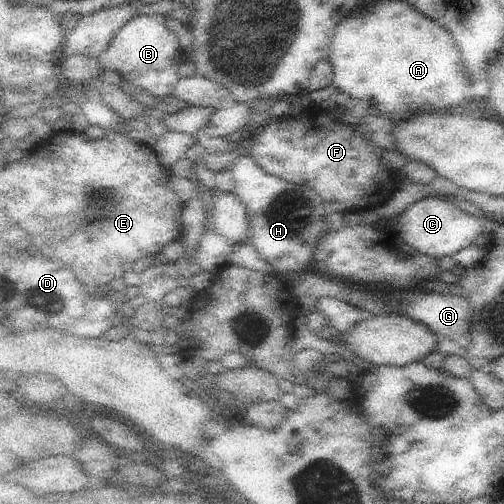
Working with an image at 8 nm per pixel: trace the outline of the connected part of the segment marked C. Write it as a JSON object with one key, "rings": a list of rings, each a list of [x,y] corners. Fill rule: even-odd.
{"rings":[[[439,196],[425,197],[406,210],[399,218],[399,236],[403,242],[418,252],[442,260],[448,256],[456,256],[458,252],[471,246],[477,236],[482,235],[484,224],[458,206]]]}

